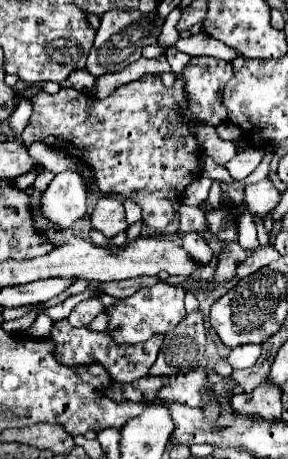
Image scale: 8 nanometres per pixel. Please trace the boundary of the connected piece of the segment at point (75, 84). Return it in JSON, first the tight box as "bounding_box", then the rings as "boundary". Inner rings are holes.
{"bounding_box":[60,68,96,92],"boundary":[[[84,68],[84,70],[76,70],[76,72],[72,72],[60,86],[62,88],[74,88],[74,90],[78,90],[78,92],[90,92],[94,86],[96,86],[96,76],[92,76],[92,74],[88,74],[88,70]]]}

